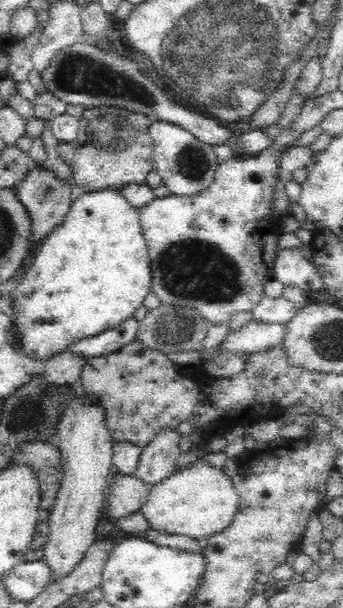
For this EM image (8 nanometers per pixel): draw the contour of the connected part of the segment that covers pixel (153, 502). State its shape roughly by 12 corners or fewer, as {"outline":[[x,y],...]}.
{"outline":[[202,459],[150,489],[150,530],[192,541],[232,525],[239,499]]}

